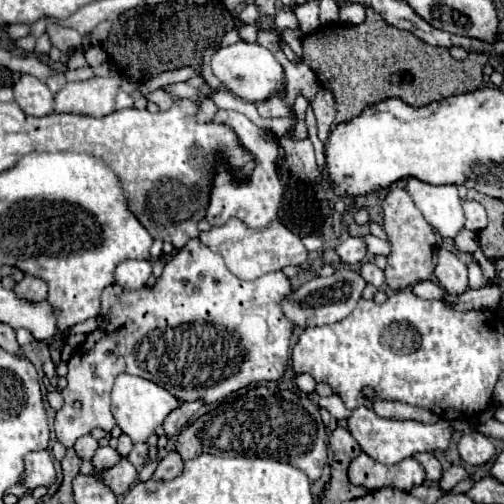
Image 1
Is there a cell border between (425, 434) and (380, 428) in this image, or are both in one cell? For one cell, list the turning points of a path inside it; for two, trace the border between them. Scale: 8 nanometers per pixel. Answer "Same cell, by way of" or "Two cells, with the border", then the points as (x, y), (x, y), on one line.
Same cell, by way of (403, 432)

